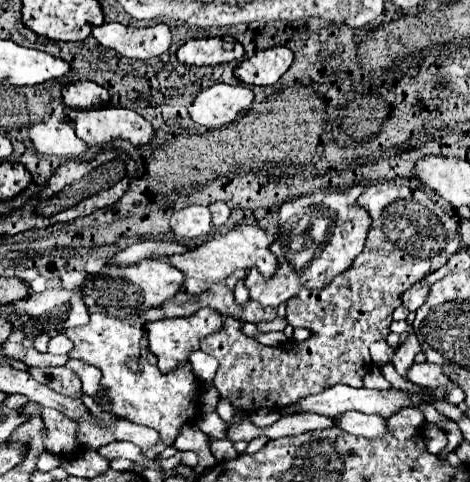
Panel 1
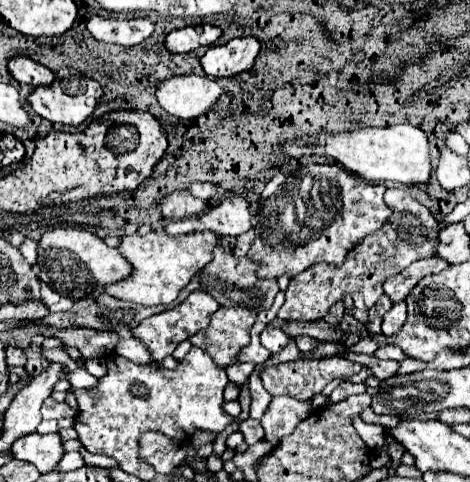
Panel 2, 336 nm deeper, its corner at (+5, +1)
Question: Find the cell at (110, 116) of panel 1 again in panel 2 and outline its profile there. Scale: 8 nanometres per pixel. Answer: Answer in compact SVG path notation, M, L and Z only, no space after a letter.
M60 73L52 87L36 87L28 97L34 113L52 123L62 123L68 127L82 125L98 107L104 91L94 79L86 79L84 93L68 95L60 85Z

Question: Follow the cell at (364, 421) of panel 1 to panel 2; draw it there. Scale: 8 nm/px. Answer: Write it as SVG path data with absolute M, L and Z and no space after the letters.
M274 397L268 411L260 419L264 431L266 431L266 441L276 447L282 437L290 435L296 425L312 413L310 401L300 401L292 397Z

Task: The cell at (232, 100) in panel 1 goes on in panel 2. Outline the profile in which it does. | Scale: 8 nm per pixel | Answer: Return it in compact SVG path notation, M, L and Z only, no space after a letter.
M182 75L162 81L156 89L158 103L178 119L196 119L210 111L222 95L222 87L210 77Z

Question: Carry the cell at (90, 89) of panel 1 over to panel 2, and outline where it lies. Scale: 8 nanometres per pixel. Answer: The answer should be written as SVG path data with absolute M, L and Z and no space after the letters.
M16 57L8 63L8 69L12 73L12 77L20 83L32 85L32 87L48 87L56 81L56 73L50 71L48 67L28 59L28 57Z

